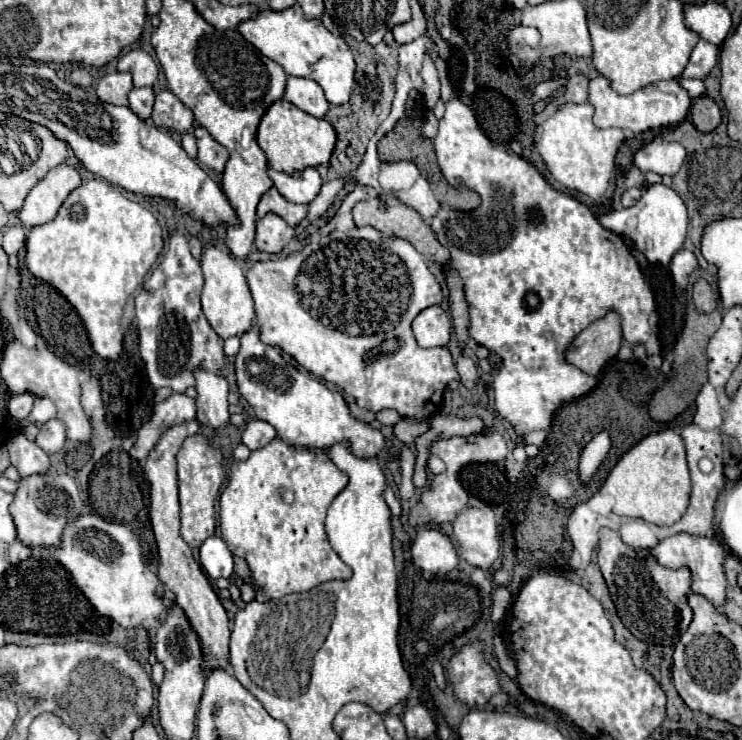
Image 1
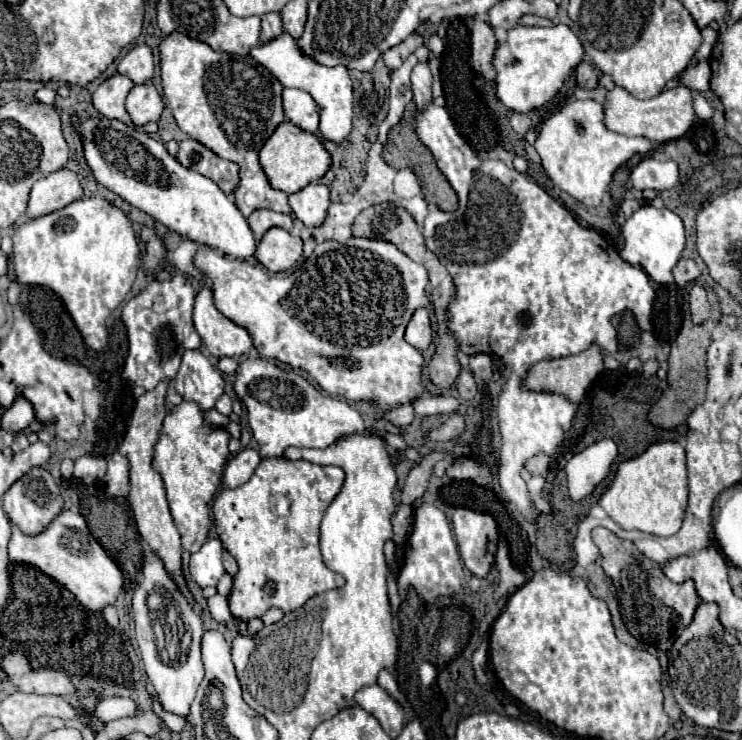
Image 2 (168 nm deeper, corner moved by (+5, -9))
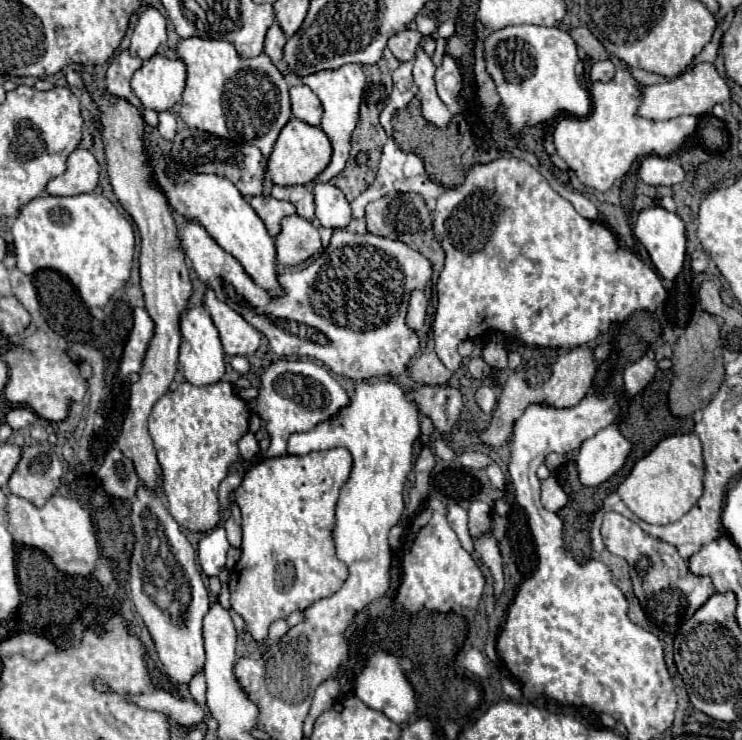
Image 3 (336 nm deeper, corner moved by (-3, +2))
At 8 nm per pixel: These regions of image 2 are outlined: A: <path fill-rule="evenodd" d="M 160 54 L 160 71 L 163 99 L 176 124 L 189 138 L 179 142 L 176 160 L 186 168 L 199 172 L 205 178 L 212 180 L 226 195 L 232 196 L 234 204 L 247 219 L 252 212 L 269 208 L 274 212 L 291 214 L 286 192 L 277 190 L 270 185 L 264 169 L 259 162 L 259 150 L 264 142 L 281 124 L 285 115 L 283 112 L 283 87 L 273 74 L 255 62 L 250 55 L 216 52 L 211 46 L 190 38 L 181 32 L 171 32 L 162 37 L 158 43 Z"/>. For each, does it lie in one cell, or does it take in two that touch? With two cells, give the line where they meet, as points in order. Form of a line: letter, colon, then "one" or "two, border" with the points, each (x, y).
A: two, border (189, 137), (197, 139), (238, 167), (238, 181), (232, 195)

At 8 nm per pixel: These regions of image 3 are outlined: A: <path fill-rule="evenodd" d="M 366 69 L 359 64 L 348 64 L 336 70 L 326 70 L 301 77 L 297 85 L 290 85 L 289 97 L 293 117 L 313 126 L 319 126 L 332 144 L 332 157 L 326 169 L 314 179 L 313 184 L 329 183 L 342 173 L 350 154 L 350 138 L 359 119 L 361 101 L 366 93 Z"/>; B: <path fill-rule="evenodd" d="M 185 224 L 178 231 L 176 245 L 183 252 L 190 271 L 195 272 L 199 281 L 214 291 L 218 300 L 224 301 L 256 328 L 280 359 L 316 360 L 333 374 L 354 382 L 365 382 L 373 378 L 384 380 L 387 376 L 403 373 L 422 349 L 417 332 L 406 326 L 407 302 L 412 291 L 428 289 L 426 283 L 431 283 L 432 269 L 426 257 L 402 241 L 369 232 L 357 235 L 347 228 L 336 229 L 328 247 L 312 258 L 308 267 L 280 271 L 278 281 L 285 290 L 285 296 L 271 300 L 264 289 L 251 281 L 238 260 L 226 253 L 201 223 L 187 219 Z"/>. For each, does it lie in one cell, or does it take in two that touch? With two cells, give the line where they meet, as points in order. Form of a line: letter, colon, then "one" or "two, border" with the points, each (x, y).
A: two, border (298, 82), (305, 84), (321, 103), (322, 114), (319, 126)
B: one

